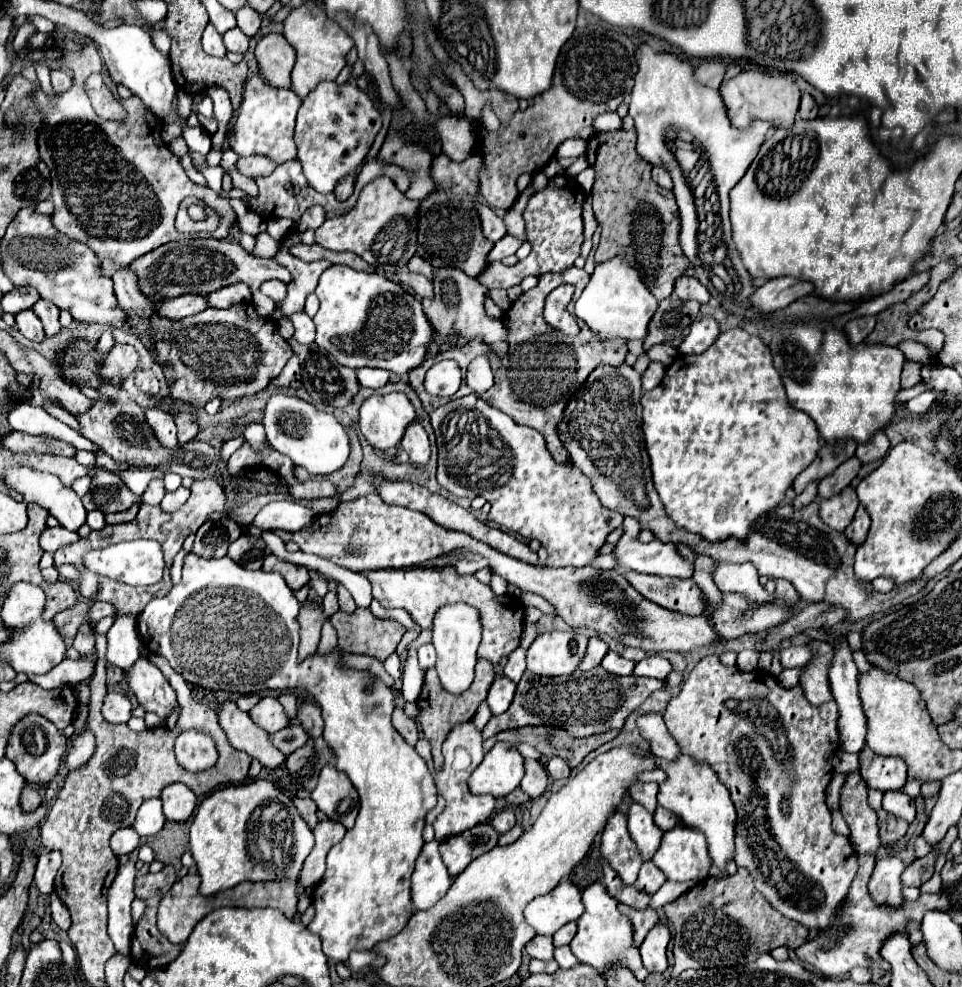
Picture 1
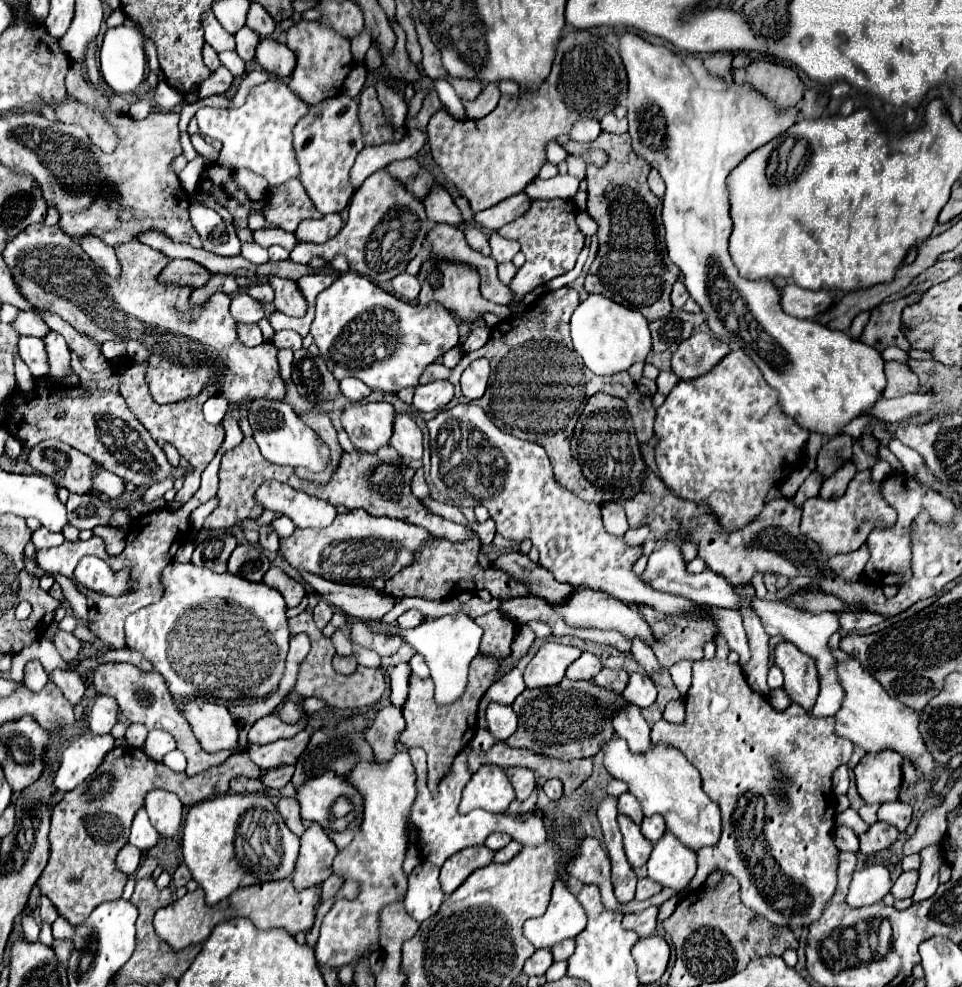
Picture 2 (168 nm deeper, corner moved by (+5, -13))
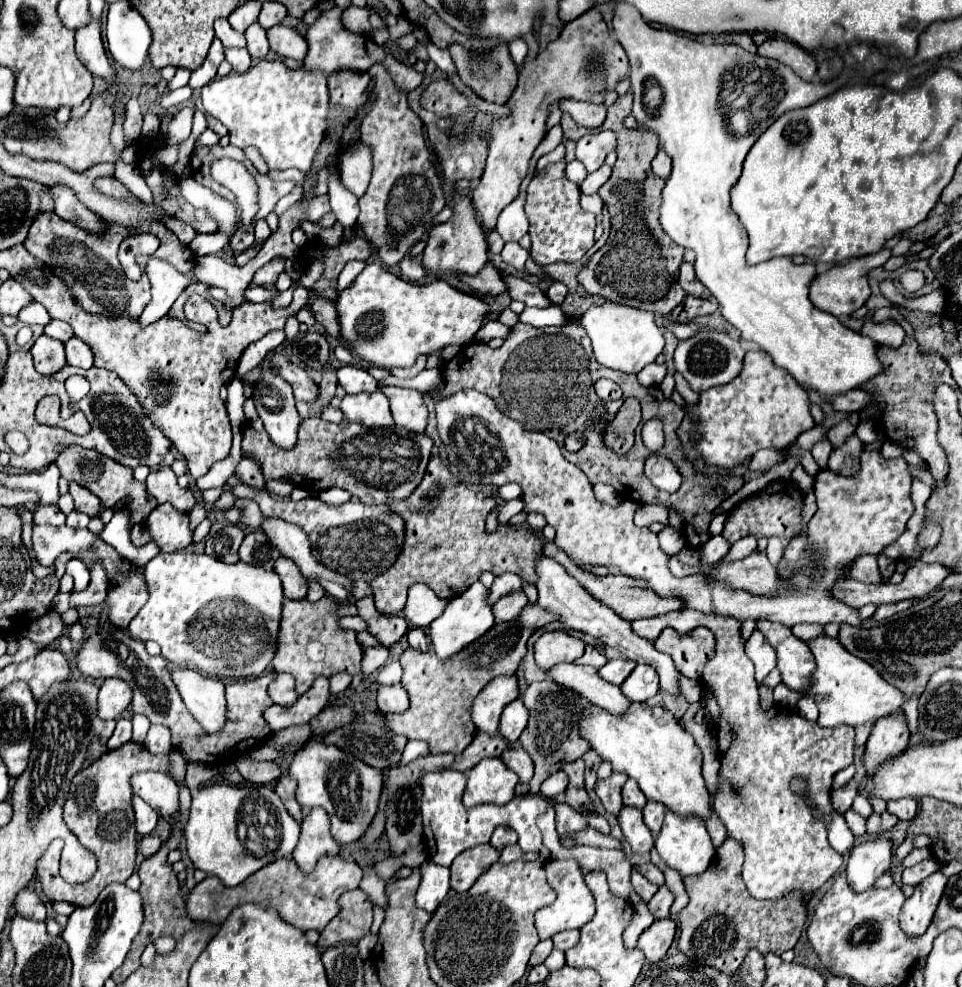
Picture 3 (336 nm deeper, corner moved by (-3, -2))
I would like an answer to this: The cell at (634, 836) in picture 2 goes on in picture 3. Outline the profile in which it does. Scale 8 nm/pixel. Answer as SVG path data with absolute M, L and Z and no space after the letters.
M622 807L618 813L618 823L634 853L638 853L638 855L650 853L650 849L654 847L654 837L650 833L650 829L644 825L640 809Z

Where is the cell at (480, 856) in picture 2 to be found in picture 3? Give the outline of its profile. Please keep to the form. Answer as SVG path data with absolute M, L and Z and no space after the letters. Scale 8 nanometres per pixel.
M488 843L486 845L480 845L480 847L472 847L470 851L464 851L460 853L450 871L452 871L452 877L450 877L450 887L456 891L456 893L462 893L462 891L468 891L474 881L490 867L498 861L500 853L490 847Z

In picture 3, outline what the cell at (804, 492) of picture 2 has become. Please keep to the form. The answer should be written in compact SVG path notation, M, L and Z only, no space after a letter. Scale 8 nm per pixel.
M820 439L820 441L812 447L812 457L814 457L816 463L820 465L820 469L826 467L826 461L828 461L830 451L832 451L832 445L828 443L828 439Z

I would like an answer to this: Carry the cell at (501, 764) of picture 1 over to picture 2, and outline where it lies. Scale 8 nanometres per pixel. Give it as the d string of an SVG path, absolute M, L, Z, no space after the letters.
M486 764L482 766L466 784L460 802L460 814L466 814L474 808L488 812L506 812L508 804L514 800L514 790L510 786L506 772L500 766Z

